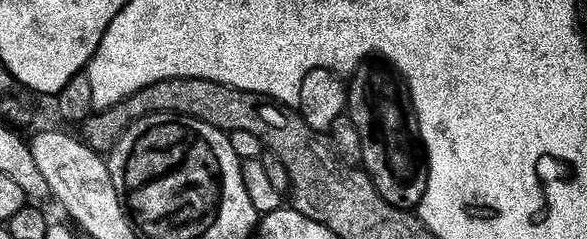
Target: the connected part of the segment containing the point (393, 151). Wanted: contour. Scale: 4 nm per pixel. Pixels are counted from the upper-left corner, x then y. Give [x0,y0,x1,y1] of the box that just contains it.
[346,68,427,210]

